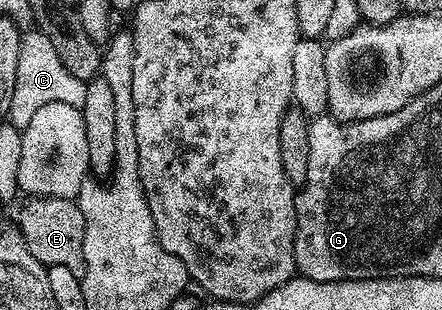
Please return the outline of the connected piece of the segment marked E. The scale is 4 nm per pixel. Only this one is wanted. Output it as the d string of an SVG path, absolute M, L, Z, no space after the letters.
M31 196L18 213L16 228L22 234L22 241L36 255L36 259L47 267L68 267L72 275L82 277L86 274L84 259L84 239L86 238L87 214L80 211L77 200L69 197Z

